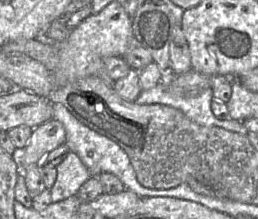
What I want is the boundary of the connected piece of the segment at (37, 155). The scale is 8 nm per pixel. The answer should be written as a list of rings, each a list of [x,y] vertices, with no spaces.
[[[51,119],[33,128],[27,145],[17,155],[20,166],[39,164],[46,154],[64,144],[65,140],[65,128],[57,120]]]

